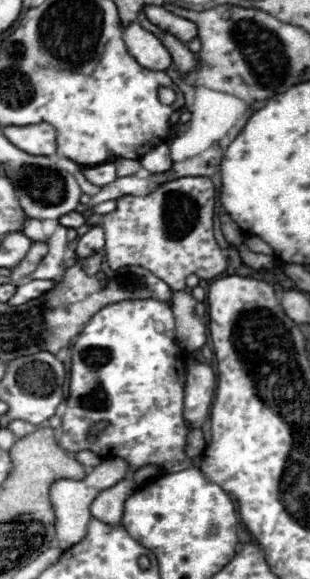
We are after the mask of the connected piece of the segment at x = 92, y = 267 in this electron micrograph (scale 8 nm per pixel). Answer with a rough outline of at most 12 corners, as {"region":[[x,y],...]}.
{"region":[[92,254],[82,260],[86,274],[94,276],[100,270],[102,256]]}

